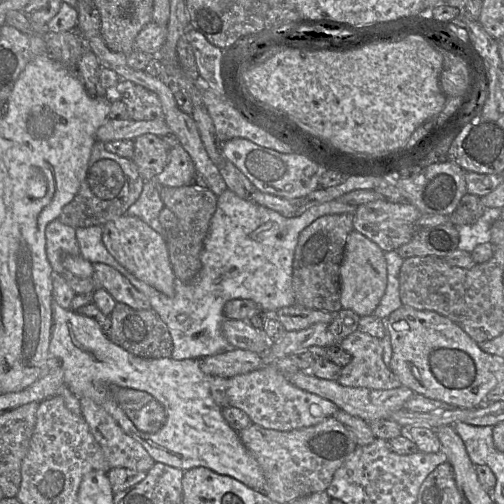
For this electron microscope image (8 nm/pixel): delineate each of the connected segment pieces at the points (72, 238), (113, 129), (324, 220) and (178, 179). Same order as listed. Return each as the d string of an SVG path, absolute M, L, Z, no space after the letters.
M59 219L51 221L45 230L46 255L54 274L62 275L62 255L80 255L76 229L63 224Z
M108 118L97 130L96 141L134 140L138 136L151 133L158 136L170 132L164 119L132 120Z
M353 214L324 215L300 233L292 264L292 289L295 304L332 314L342 309L340 267L347 238L354 231L353 221Z
M178 144L170 149L167 164L157 175L156 181L164 187L181 187L194 183L196 175L192 158L184 147Z

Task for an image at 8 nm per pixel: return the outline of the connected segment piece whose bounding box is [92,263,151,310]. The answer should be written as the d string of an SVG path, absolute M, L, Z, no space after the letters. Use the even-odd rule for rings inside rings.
M92 264L92 278L96 289L105 289L116 302L124 303L135 310L151 309L148 297L136 289L119 271L107 264Z

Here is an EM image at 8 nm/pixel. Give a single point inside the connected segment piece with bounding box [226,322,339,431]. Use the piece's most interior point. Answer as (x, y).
(269, 399)

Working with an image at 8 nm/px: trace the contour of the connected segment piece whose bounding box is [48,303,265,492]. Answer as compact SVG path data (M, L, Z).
M56 303L52 304L52 315L49 354L60 361L64 384L74 396L78 399L91 398L101 405L126 434L145 448L155 462L183 471L206 467L233 477L256 491L264 491L263 472L254 456L241 442L238 432L224 420L222 407L215 403L210 394L210 380L214 376L202 372L199 359L142 358L115 344L92 318L79 315L71 309L63 309Z

